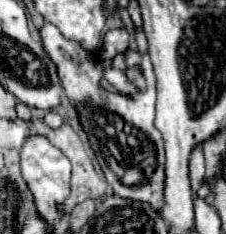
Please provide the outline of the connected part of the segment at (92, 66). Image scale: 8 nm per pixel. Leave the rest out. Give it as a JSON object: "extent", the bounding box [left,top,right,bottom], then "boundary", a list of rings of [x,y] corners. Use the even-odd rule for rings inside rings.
{"extent":[40,24,164,212],"boundary":[[[44,24],[40,28],[40,38],[44,42],[44,50],[54,62],[58,70],[60,84],[70,98],[70,102],[80,110],[80,122],[84,132],[88,134],[88,140],[92,144],[92,150],[96,152],[96,158],[100,162],[100,168],[112,186],[114,194],[132,200],[132,202],[148,202],[156,212],[162,212],[164,208],[164,142],[160,132],[154,128],[154,96],[146,96],[140,100],[136,94],[134,100],[128,96],[122,96],[118,92],[106,92],[100,88],[102,78],[102,64],[98,60],[90,60],[78,44],[70,44],[54,24]],[[132,172],[138,172],[138,180],[122,180],[124,176],[132,176]]]}

